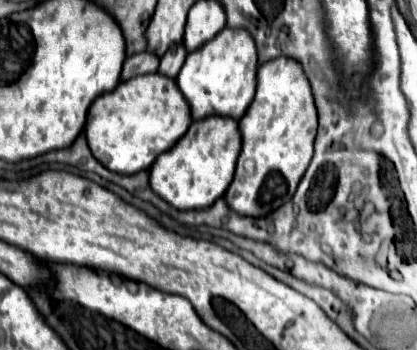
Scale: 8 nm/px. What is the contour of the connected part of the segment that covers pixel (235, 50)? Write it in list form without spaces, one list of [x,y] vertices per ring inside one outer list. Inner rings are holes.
[[[224,28],[222,34],[214,38],[214,42],[208,42],[206,46],[202,46],[202,50],[194,50],[194,54],[188,54],[180,74],[176,76],[176,86],[180,88],[180,92],[184,94],[190,106],[192,120],[204,120],[210,116],[228,116],[228,118],[240,120],[246,108],[250,106],[250,102],[254,100],[256,68],[258,68],[258,62],[256,62],[254,40],[250,38],[250,34],[246,34],[246,30],[226,30]]]

